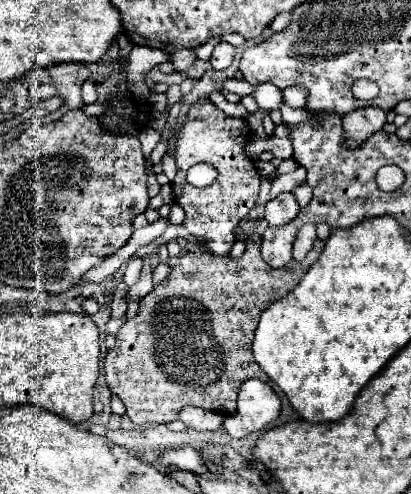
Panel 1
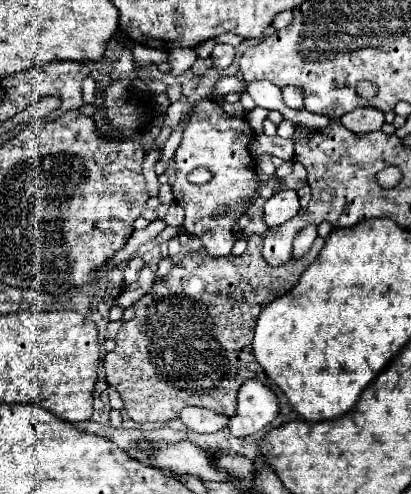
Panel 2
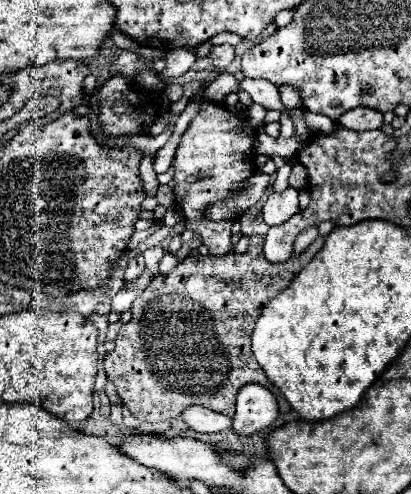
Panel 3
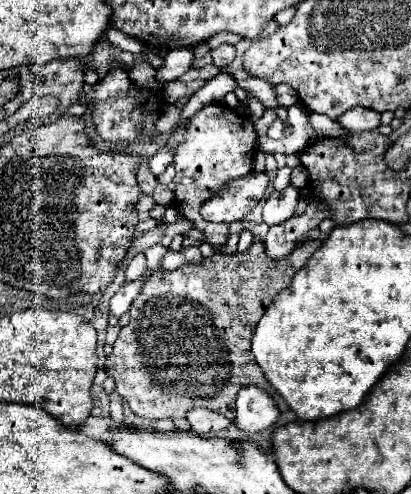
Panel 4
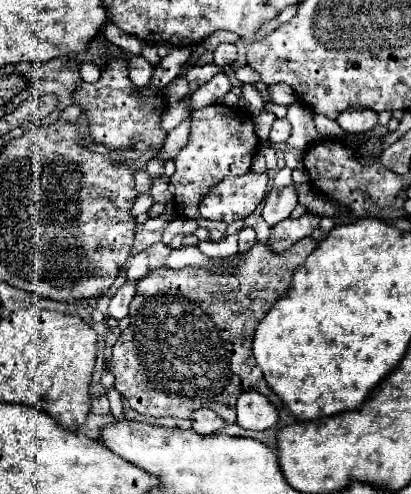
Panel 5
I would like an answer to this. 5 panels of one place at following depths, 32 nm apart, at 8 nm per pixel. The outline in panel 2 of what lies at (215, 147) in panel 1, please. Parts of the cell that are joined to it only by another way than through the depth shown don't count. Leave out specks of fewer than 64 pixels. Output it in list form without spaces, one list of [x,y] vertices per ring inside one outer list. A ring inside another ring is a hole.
[[[200,100],[194,106],[194,112],[200,114],[190,118],[174,156],[176,180],[172,190],[176,204],[180,204],[186,212],[186,232],[198,236],[210,256],[228,256],[234,246],[232,228],[236,226],[238,218],[248,210],[248,206],[240,202],[250,200],[256,188],[256,164],[254,156],[250,154],[250,142],[254,138],[254,132],[244,116],[228,116],[214,100]],[[200,166],[212,172],[212,180],[206,184],[188,182],[186,176]],[[214,212],[224,214],[214,218]]]

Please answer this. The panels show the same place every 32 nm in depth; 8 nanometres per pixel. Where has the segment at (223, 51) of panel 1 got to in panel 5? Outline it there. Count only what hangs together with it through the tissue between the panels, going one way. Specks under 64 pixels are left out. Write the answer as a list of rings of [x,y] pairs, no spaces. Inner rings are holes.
[[[220,44],[216,50],[214,50],[214,62],[218,66],[226,66],[226,64],[232,64],[236,60],[238,52],[236,52],[236,46],[234,44]]]

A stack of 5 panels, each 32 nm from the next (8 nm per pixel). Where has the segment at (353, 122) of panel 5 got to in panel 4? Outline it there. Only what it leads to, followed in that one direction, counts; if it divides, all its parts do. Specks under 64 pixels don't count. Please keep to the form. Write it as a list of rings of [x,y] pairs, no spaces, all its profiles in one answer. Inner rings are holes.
[[[354,108],[344,112],[338,122],[346,132],[366,132],[380,126],[380,114],[372,112],[370,108]]]

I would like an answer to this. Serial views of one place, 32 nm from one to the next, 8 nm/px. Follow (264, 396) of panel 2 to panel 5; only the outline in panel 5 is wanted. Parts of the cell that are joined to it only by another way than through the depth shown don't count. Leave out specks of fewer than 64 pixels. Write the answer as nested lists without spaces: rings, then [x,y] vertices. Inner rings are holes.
[[[248,390],[242,392],[238,402],[238,424],[244,430],[266,430],[278,424],[278,410],[262,394]]]

